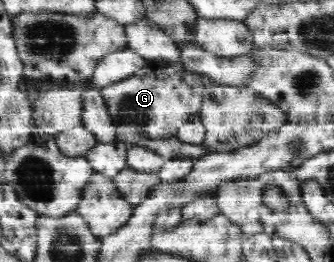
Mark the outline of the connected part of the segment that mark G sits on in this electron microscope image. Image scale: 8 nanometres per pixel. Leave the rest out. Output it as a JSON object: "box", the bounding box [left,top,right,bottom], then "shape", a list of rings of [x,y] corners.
{"box":[101,61,204,146],"shape":[[[152,61],[126,80],[120,80],[105,86],[101,91],[105,96],[106,103],[108,103],[109,115],[113,117],[113,123],[117,124],[115,140],[133,146],[136,145],[136,140],[140,137],[153,138],[154,140],[156,138],[162,140],[164,138],[177,138],[178,128],[184,122],[198,117],[204,99],[204,86],[200,82],[201,78],[197,76],[197,73],[186,70],[180,61],[176,64]]]}

